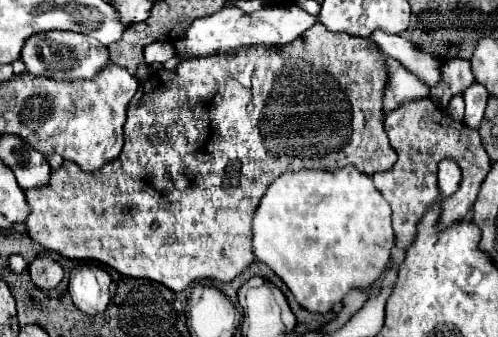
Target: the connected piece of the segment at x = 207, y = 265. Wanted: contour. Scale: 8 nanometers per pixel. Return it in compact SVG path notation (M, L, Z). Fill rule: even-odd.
M322 23L312 25L300 39L284 47L242 47L234 55L210 55L204 59L186 59L172 71L156 71L148 79L140 81L136 95L128 105L128 119L124 125L126 147L118 159L104 165L100 171L82 171L76 163L66 161L64 167L52 173L52 179L42 189L26 191L26 203L30 207L30 215L26 219L26 231L32 241L38 245L60 253L68 259L94 259L122 275L142 277L164 283L172 291L184 291L190 283L198 279L218 279L230 283L236 275L240 275L252 261L252 219L260 205L262 195L274 183L274 179L288 171L298 169L324 169L336 171L338 167L356 167L360 173L374 175L378 171L386 171L396 163L396 151L388 143L382 119L382 91L388 79L388 71L384 65L384 57L374 49L374 45L366 39L352 37L348 33L332 33ZM152 221L158 221L158 229L152 231Z

